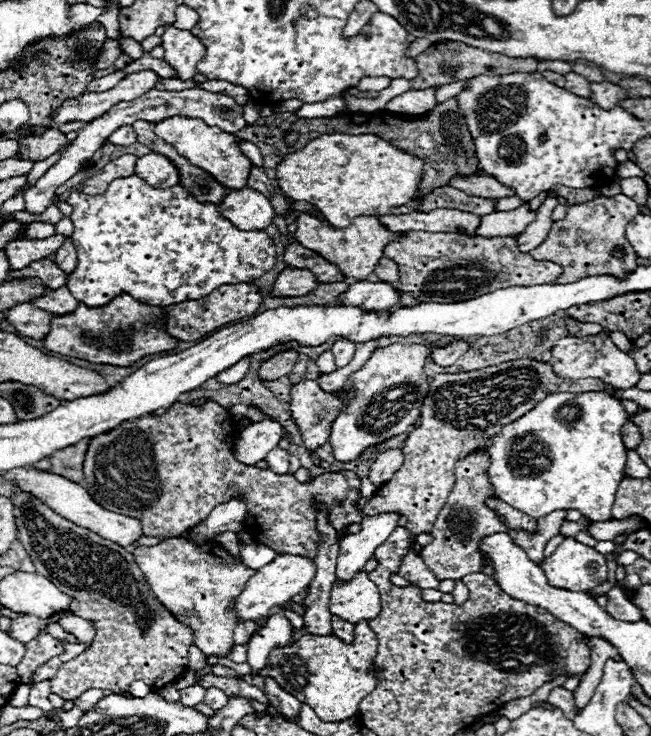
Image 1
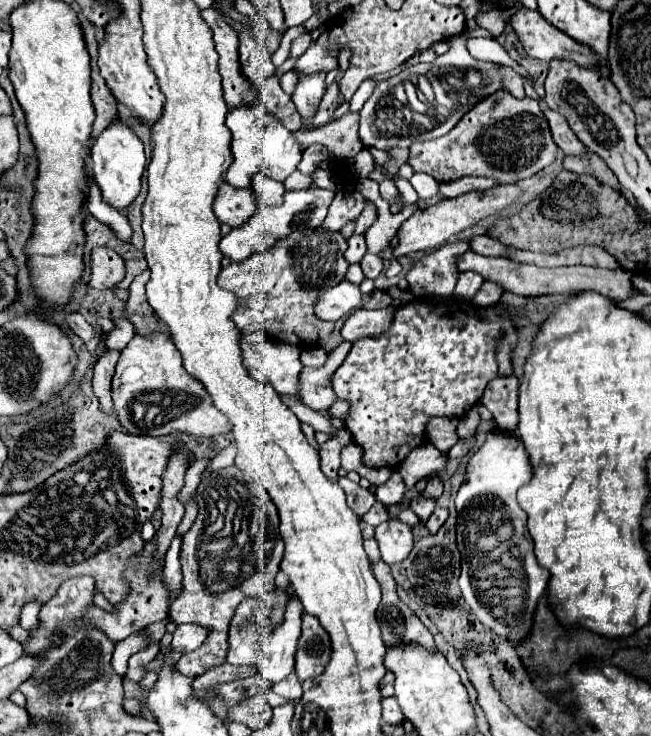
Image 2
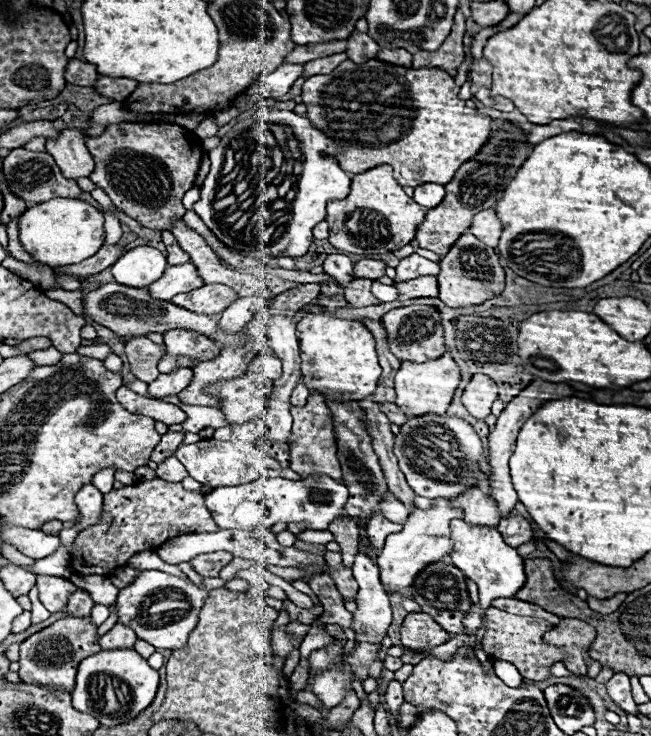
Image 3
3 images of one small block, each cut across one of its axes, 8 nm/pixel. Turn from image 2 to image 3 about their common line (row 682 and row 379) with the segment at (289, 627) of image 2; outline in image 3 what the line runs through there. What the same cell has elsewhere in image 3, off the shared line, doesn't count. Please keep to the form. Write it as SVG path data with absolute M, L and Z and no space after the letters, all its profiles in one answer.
M260 352L260 354L250 362L248 370L264 374L268 380L276 380L276 378L280 378L280 374L282 374L282 364L280 364L280 360L278 360L276 356L266 354L266 352Z

